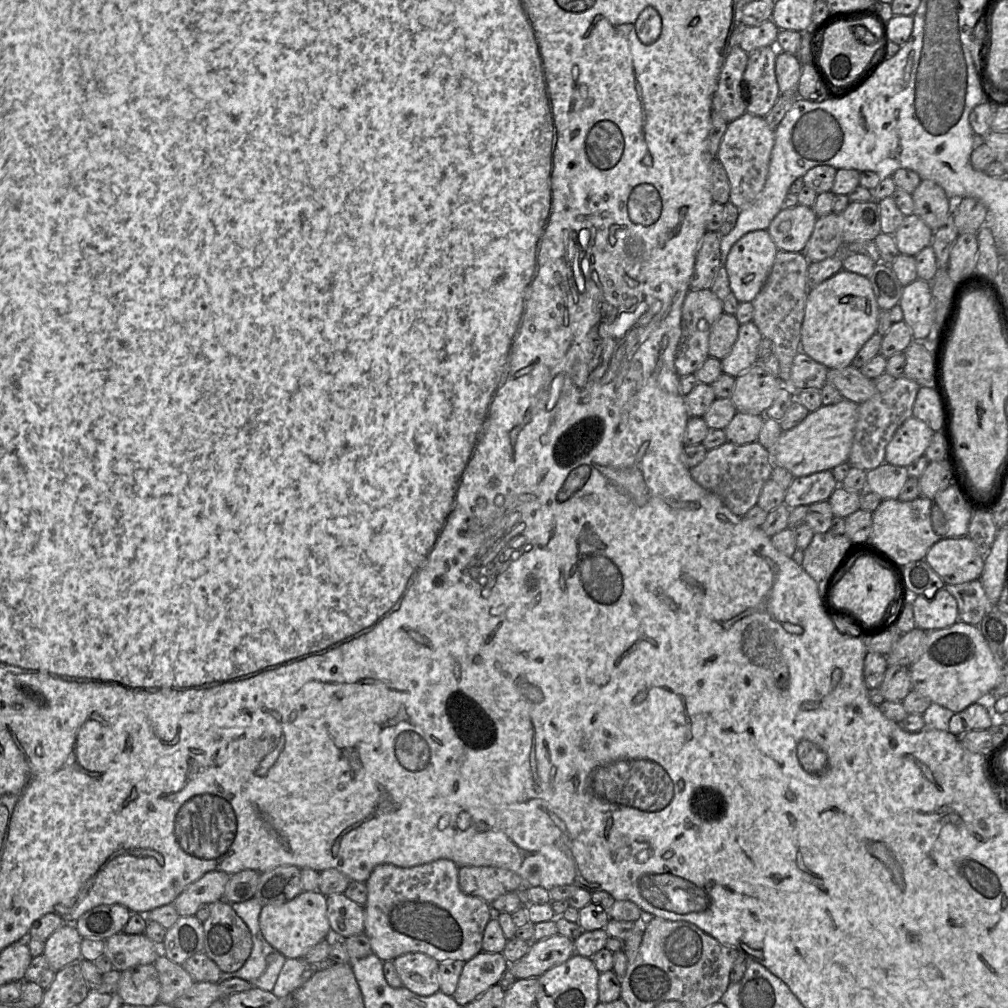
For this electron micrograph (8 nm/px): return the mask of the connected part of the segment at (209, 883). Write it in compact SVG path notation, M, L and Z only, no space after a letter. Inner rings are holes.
M222 871L207 872L183 890L174 901L174 908L181 917L193 916L202 904L222 900L230 876Z

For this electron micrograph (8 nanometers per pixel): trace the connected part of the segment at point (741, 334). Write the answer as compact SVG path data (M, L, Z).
M753 321L741 324L731 351L721 359L722 372L736 378L757 364L757 352L762 338L762 334Z

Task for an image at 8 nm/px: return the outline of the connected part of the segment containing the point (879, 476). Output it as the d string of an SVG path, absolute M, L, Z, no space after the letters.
M884 462L877 468L867 471L867 490L878 494L882 499L898 499L908 480L906 467Z

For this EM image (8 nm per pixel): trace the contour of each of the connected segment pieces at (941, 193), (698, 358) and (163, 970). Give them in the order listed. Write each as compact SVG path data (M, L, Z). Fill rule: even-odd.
M922 179L912 193L914 214L918 215L933 231L945 225L952 214L954 200L936 182Z
M690 289L682 305L681 337L674 364L680 377L693 374L709 357L709 334L713 323L724 313L723 302L711 289Z
M162 953L153 963L159 974L159 1003L173 1004L193 984L194 980L179 964L170 961Z

